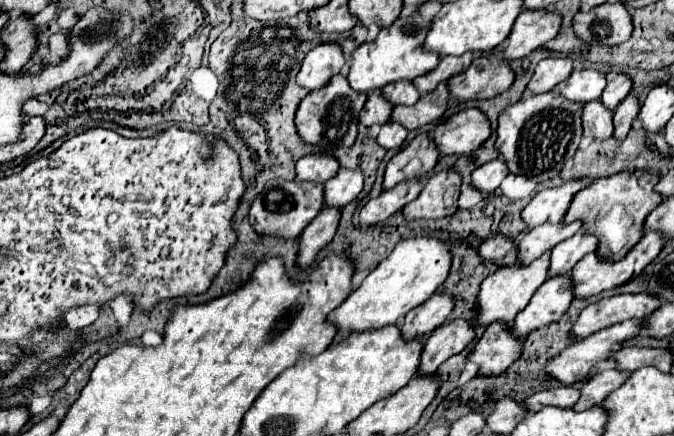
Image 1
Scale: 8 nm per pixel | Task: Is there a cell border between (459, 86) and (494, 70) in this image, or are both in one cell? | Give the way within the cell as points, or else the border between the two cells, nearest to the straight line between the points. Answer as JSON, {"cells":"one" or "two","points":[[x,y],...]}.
{"cells":"one","points":[[465,91]]}

